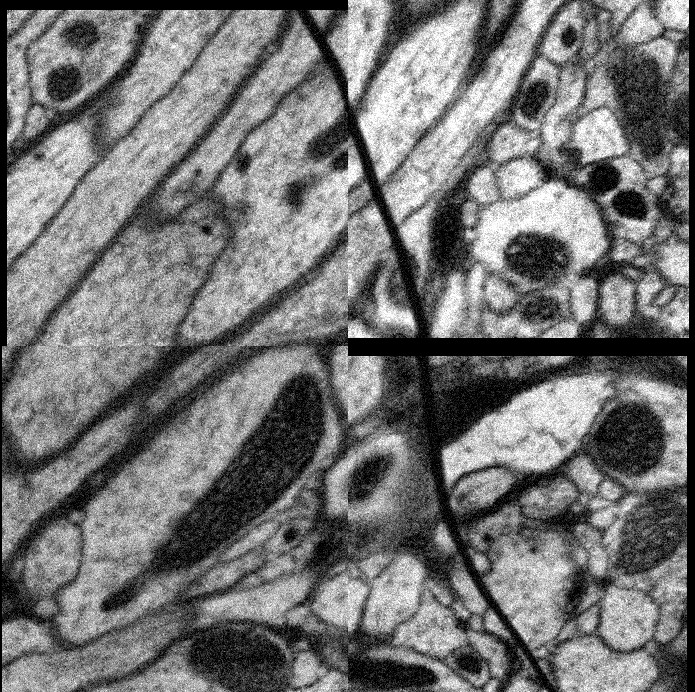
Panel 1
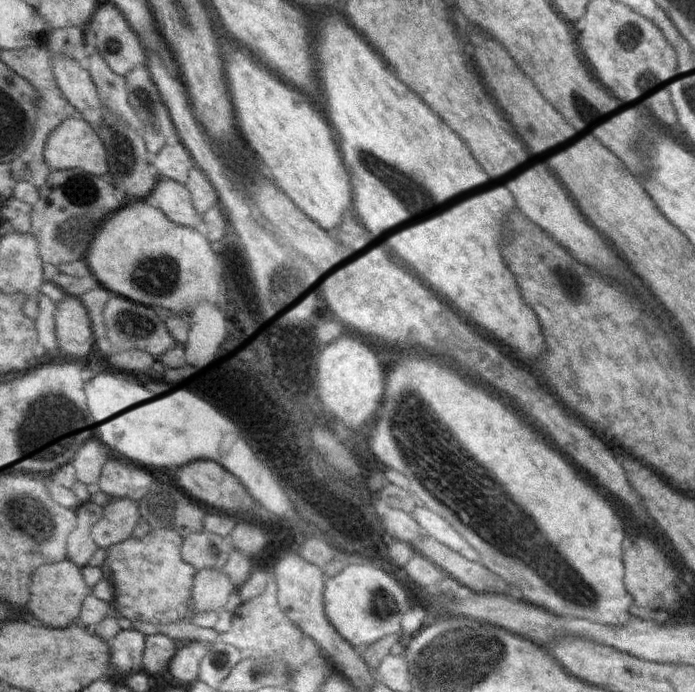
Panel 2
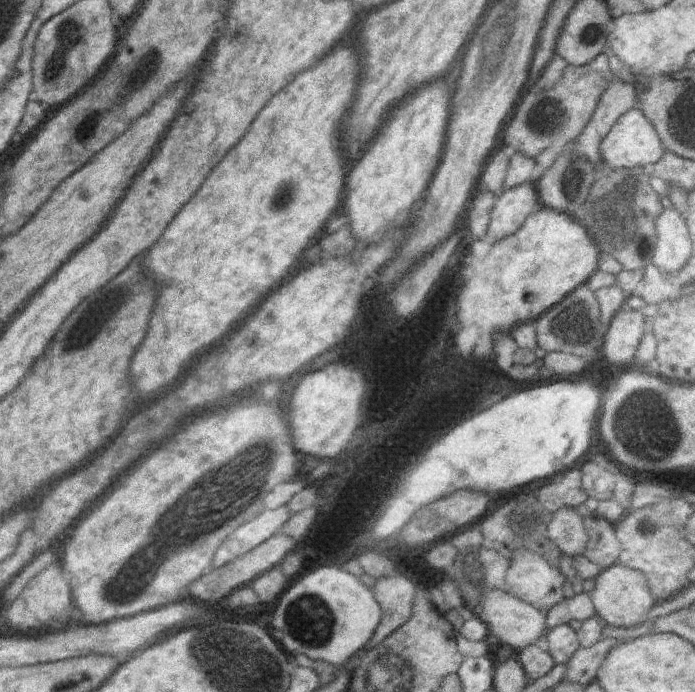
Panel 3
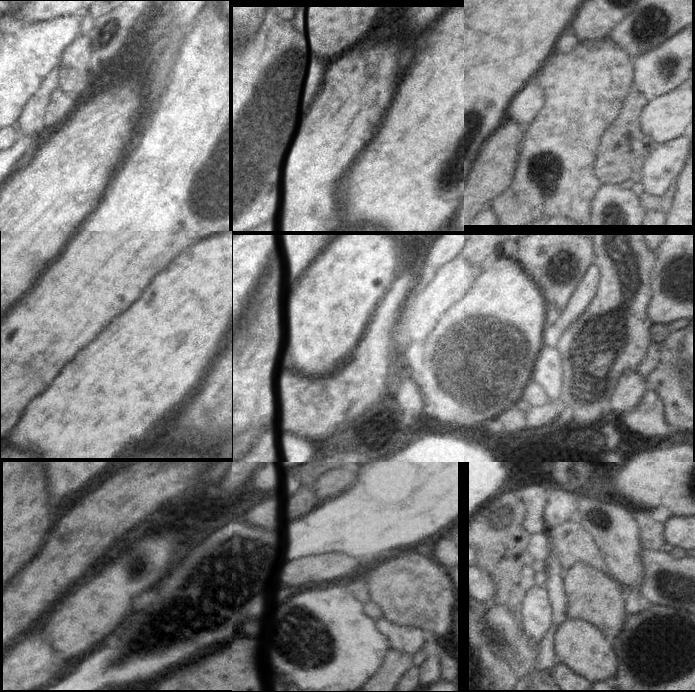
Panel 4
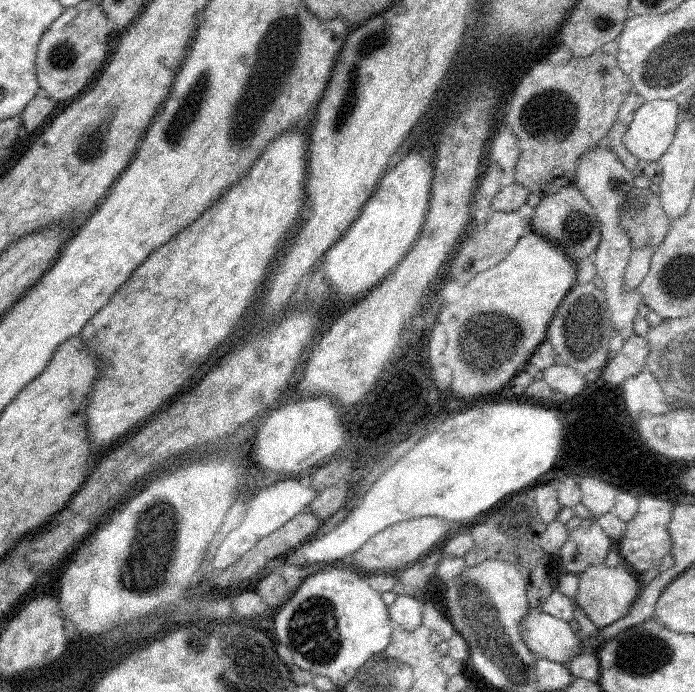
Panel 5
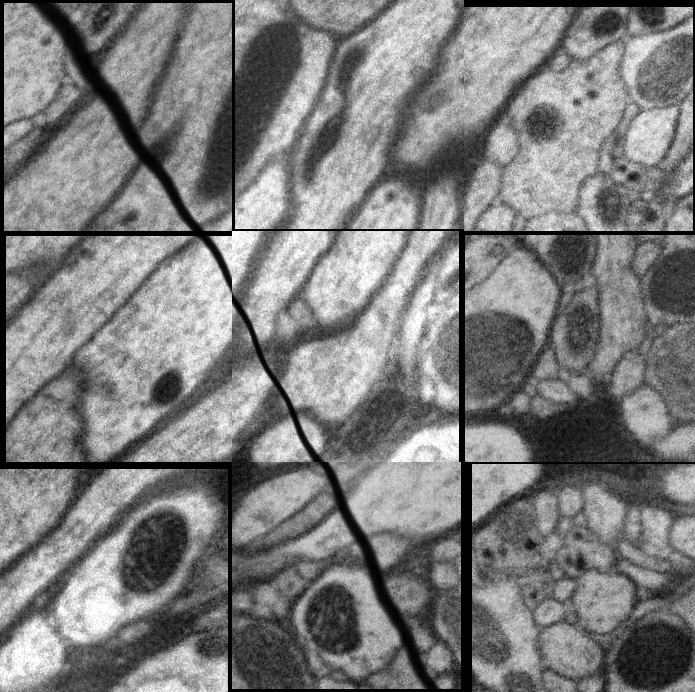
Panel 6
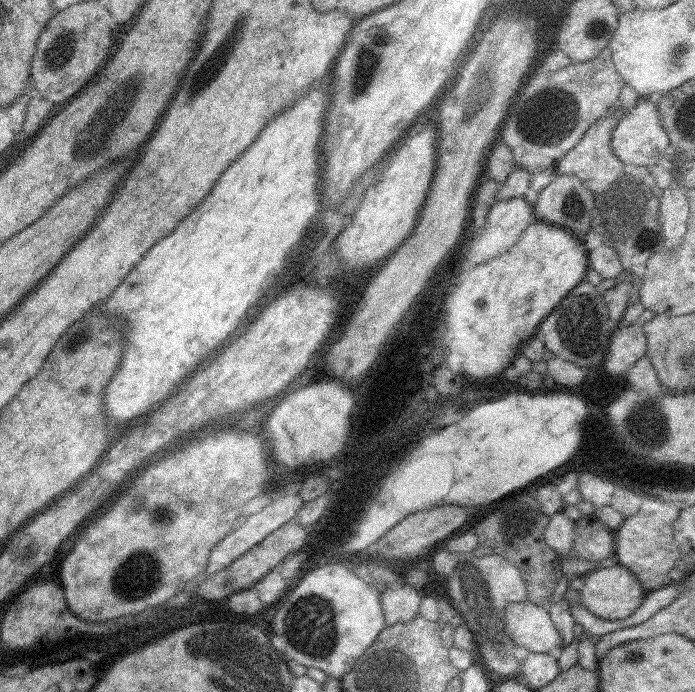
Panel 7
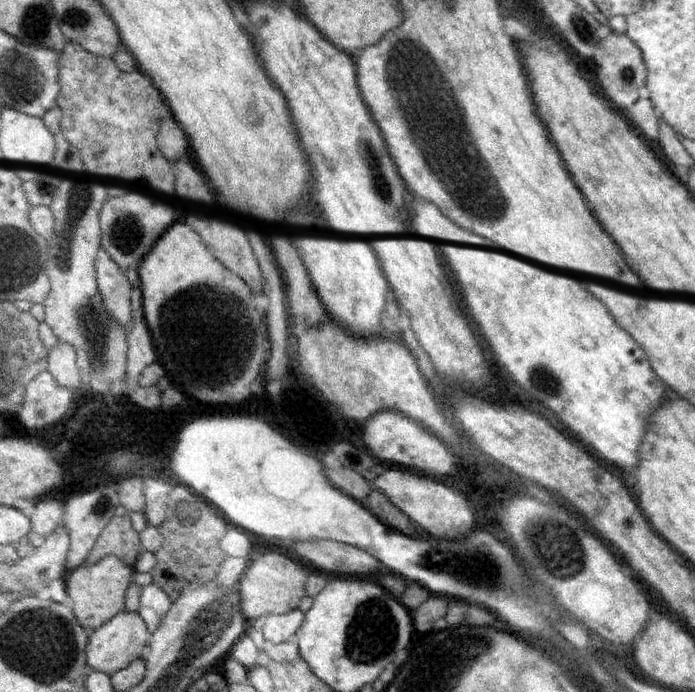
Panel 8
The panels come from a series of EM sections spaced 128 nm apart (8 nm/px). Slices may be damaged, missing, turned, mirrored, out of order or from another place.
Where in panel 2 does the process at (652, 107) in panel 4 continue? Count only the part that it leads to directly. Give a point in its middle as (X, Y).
(72, 144)

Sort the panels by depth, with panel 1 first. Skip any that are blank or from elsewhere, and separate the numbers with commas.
1, 2, 3, 7, 5, 6, 8, 4

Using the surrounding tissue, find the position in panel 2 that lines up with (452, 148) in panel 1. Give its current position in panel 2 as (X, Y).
(227, 159)

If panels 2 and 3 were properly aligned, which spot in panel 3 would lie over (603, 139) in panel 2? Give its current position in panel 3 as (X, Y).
(84, 151)

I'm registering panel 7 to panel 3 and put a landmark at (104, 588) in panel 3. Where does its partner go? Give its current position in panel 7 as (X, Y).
(104, 588)

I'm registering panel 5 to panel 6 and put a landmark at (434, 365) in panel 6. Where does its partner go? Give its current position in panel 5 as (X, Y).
(447, 360)

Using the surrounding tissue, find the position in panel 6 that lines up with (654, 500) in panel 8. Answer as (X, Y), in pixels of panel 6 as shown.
(43, 513)

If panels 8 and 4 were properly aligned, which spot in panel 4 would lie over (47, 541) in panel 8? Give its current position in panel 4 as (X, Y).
(648, 545)

